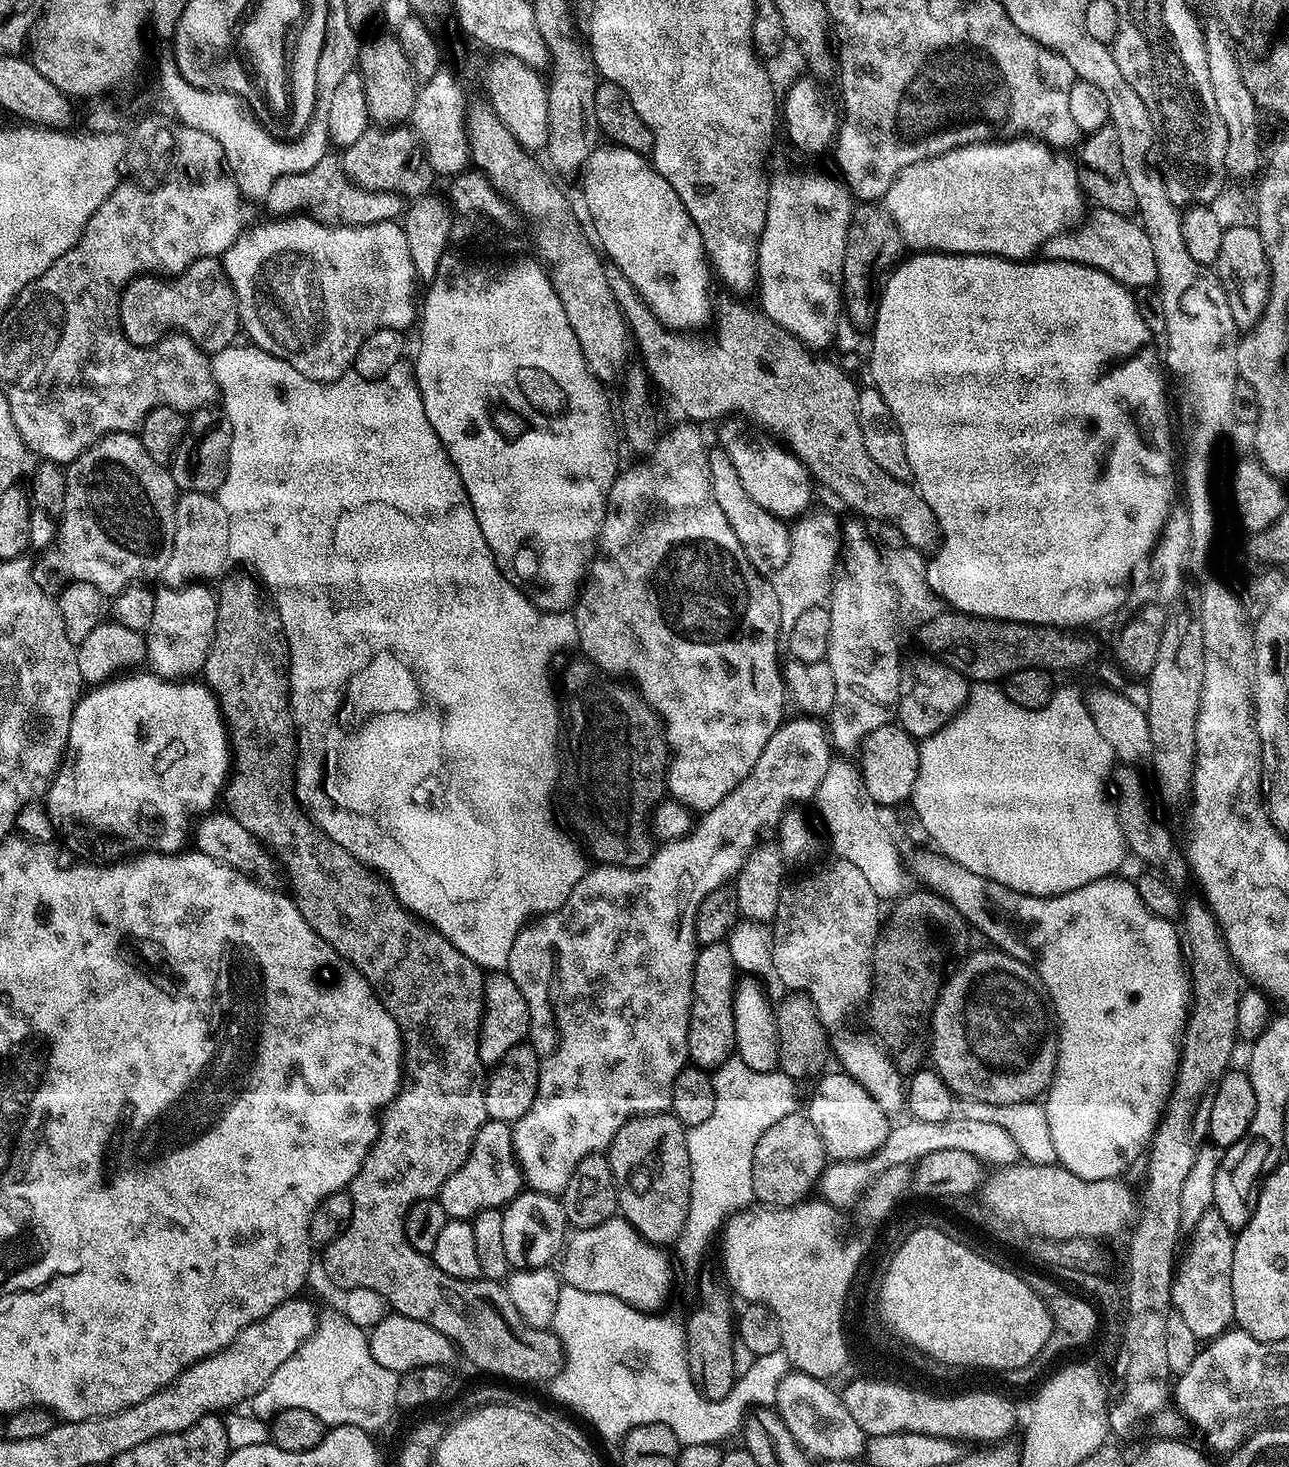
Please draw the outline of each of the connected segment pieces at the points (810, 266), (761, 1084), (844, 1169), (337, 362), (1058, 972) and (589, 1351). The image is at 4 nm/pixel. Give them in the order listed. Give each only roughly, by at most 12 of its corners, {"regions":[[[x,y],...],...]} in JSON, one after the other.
{"regions":[[[773,175],[759,307],[813,350],[842,323],[852,193]],[[733,1058],[687,1129],[690,1210],[674,1251],[700,1268],[753,1207],[754,1146],[797,1111],[797,1081]],[[994,1122],[893,1127],[863,1160],[837,1160],[823,1199],[844,1210],[875,1176],[934,1150],[962,1150],[984,1166],[1015,1164],[1018,1142]],[[303,214],[222,257],[243,331],[337,380],[418,316],[399,223]],[[906,864],[1031,964],[1060,1167],[1123,1177],[1172,1093],[1190,980],[1131,879],[1027,896]],[[567,1286],[550,1381],[616,1445],[643,1424],[720,1444],[775,1401],[782,1350],[726,1399],[688,1369],[664,1314]]]}

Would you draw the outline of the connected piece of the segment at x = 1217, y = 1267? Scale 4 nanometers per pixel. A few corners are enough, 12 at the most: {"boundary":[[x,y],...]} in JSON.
{"boundary":[[1208,1208],[1187,1233],[1172,1307],[1197,1341],[1233,1323],[1234,1230]]}

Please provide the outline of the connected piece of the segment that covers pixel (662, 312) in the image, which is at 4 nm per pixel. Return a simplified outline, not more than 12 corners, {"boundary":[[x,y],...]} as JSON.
{"boundary":[[645,153],[582,169],[603,255],[665,328],[712,312],[702,234]]}

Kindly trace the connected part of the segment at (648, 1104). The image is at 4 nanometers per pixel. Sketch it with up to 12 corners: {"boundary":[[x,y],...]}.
{"boundary":[[789,719],[754,770],[637,867],[585,872],[525,923],[531,1191],[689,1063],[696,915],[776,788],[830,742]]}

